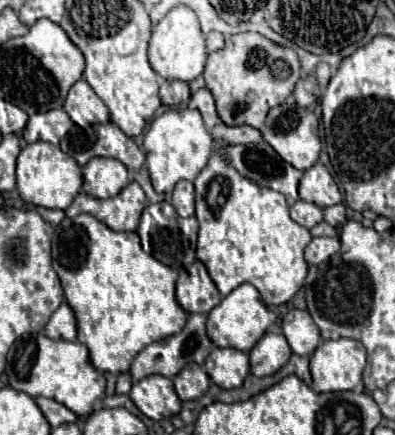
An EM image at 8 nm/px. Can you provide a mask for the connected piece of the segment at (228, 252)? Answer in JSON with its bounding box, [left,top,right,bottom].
[196,142,310,306]

